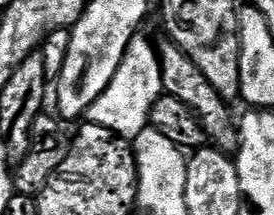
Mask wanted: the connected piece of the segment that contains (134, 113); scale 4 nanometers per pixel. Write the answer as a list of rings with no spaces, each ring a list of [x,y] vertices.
[[[138,32],[127,44],[127,52],[103,96],[91,104],[87,115],[88,121],[95,126],[102,126],[115,132],[120,138],[132,139],[139,136],[149,125],[149,117],[160,100],[164,91],[163,76],[161,75],[161,55],[158,47],[153,46],[149,38],[144,38],[144,33]]]

